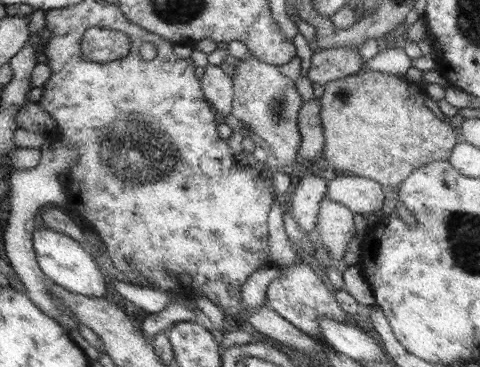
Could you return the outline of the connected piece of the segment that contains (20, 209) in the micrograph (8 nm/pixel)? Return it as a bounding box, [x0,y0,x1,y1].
[4,137,79,330]

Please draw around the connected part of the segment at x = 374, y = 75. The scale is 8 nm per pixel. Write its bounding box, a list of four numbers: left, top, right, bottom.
[319,70,461,191]

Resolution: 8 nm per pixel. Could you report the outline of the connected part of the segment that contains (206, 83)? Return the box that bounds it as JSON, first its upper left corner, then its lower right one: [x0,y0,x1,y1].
[200,65,233,140]

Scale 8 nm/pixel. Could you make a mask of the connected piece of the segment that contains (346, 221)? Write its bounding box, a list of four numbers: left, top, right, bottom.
[314,196,356,261]

